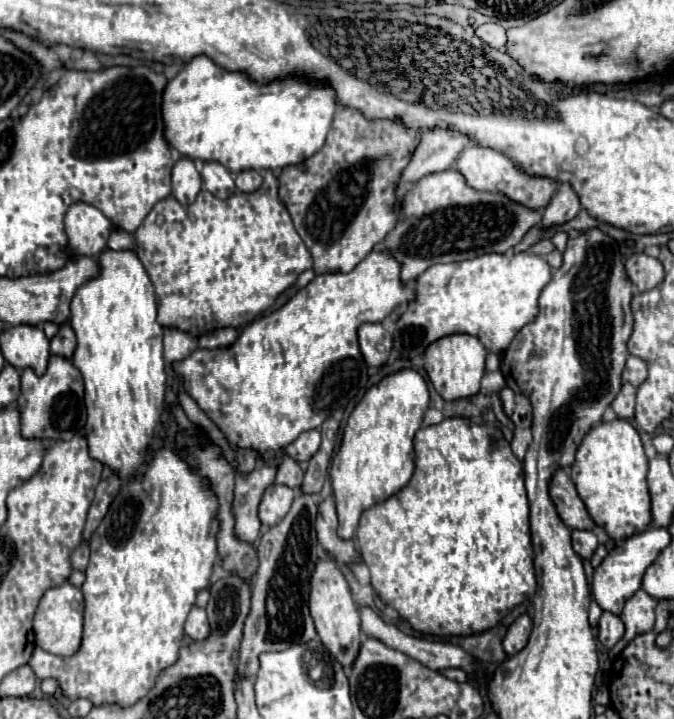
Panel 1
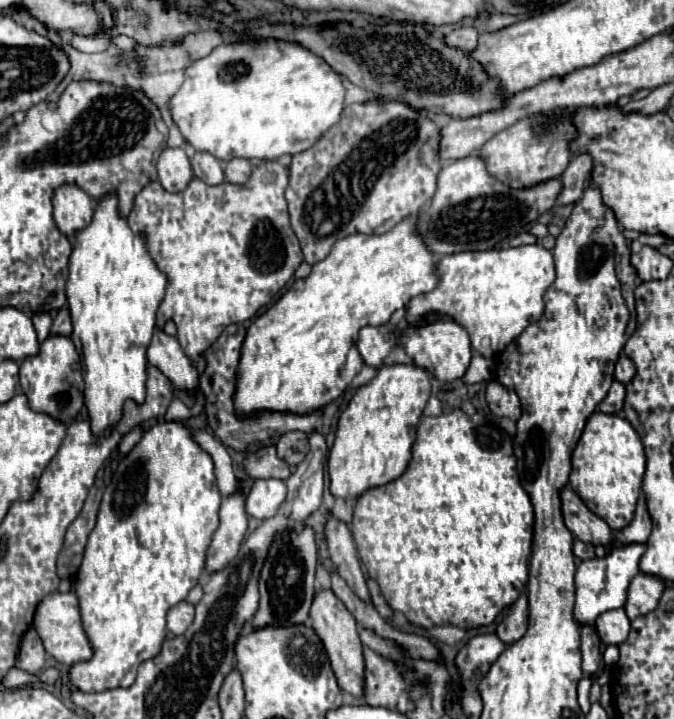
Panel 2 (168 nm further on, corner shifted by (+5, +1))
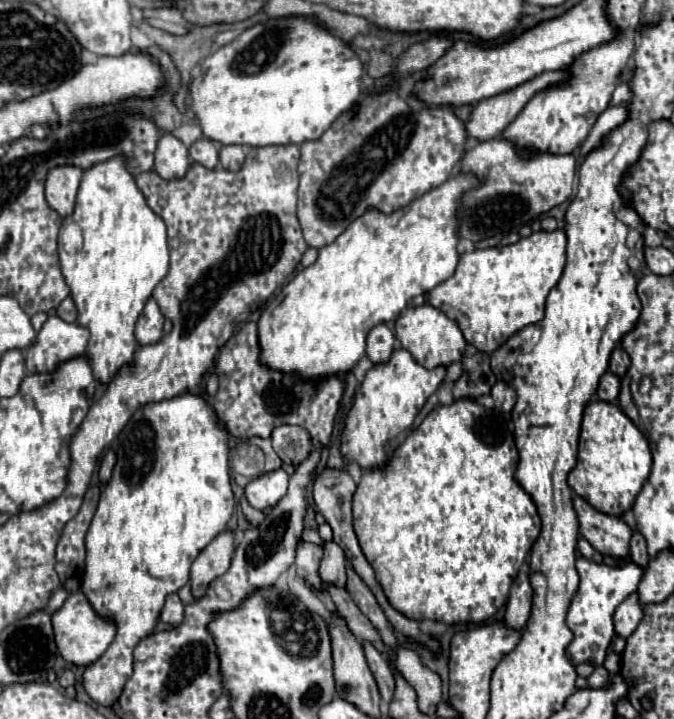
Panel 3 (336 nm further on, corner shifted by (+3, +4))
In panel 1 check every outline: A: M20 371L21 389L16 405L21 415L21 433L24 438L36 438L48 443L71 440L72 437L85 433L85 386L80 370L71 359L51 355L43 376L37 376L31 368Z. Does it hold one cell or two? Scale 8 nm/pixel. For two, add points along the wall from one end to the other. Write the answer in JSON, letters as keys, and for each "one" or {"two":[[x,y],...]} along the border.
{"A":"one"}

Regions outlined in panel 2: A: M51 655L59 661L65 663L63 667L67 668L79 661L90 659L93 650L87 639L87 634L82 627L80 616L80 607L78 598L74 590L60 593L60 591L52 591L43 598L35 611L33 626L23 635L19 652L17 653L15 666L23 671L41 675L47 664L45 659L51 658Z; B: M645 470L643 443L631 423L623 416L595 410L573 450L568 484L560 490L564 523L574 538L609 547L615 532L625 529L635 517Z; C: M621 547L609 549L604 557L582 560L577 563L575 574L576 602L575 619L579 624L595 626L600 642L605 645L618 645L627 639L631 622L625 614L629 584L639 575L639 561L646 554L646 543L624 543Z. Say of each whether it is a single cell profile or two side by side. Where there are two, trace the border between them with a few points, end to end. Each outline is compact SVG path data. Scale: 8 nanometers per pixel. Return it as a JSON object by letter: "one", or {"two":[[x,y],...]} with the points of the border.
{"A":{"two":[[33,625],[40,641],[47,657]]},"B":{"two":[[566,485],[590,510],[615,531]]},"C":{"two":[[623,608],[606,610],[595,619],[594,625]]}}

